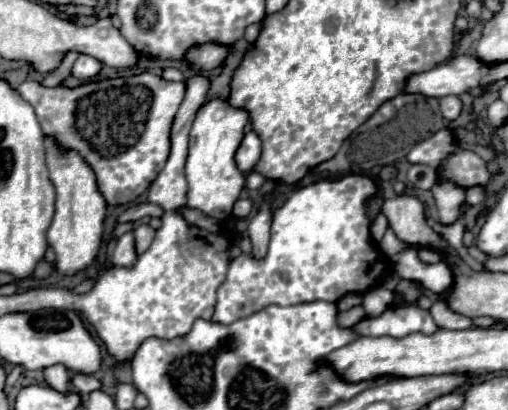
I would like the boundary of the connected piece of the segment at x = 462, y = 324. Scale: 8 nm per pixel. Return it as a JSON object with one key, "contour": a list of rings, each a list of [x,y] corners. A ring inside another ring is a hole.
{"contour":[[[439,300],[435,302],[431,308],[429,308],[433,320],[437,322],[439,328],[449,328],[449,330],[467,330],[473,326],[473,322],[467,318],[467,316],[461,316],[461,314],[455,314],[447,308],[445,300]]]}

